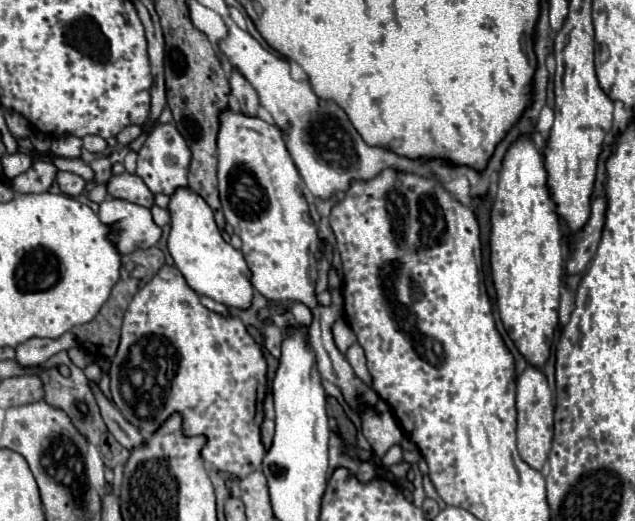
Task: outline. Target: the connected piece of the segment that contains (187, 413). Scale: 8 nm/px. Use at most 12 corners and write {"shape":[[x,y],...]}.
{"shape":[[175,266],[131,300],[111,360],[151,438],[179,412],[201,458],[261,468],[265,358]]}

